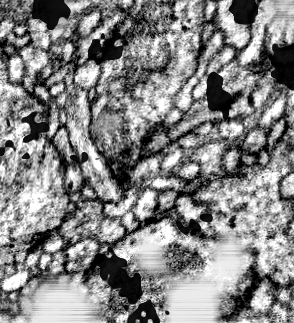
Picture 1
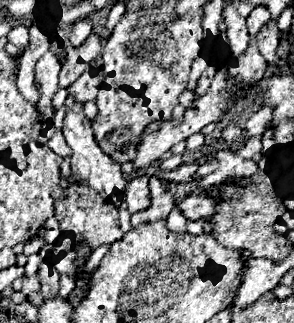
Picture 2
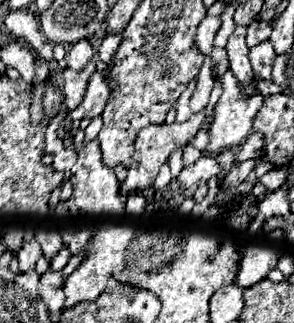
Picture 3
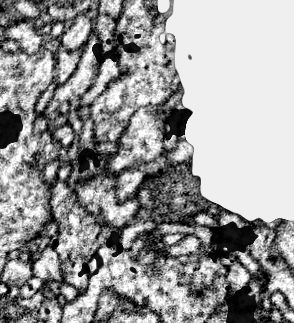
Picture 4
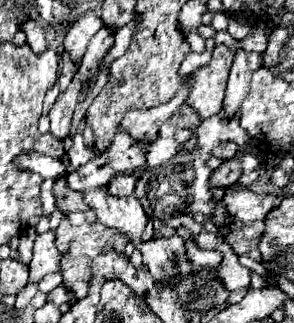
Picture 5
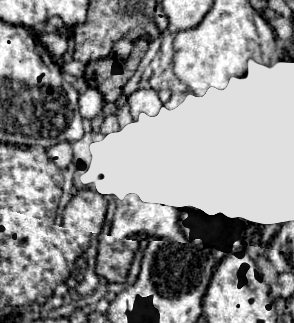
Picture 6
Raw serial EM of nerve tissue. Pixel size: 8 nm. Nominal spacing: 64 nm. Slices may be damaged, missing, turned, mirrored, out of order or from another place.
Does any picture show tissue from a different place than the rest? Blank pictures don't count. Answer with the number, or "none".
6

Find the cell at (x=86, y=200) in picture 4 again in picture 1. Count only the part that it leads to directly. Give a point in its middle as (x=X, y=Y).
(x=78, y=117)

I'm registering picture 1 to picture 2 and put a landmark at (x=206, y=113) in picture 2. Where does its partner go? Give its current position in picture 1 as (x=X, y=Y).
(x=203, y=112)

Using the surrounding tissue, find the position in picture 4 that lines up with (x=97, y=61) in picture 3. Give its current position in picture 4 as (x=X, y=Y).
(x=95, y=36)

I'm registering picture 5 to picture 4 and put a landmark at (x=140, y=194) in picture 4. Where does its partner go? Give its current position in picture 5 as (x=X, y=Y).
(x=143, y=195)

